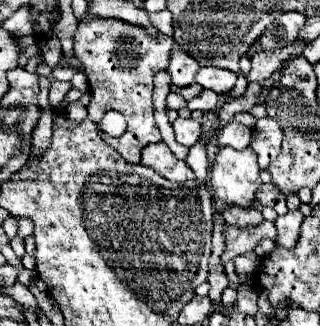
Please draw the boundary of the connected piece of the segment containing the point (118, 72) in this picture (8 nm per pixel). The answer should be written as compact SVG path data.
M89 16L79 22L79 28L77 28L73 40L75 40L75 56L81 62L81 70L85 72L87 82L91 86L89 88L91 104L87 106L89 118L93 122L99 122L107 110L121 112L127 118L127 130L123 132L123 136L111 138L105 132L99 132L99 136L101 136L101 140L105 140L105 144L109 144L113 150L117 150L127 162L137 164L141 160L141 150L147 144L161 140L161 132L153 120L151 94L153 94L155 74L161 70L167 70L167 66L169 66L169 52L173 50L173 38L165 36L163 32L149 36L149 32L145 32L145 28L137 28L137 24L125 24L123 20L105 20L105 18Z

